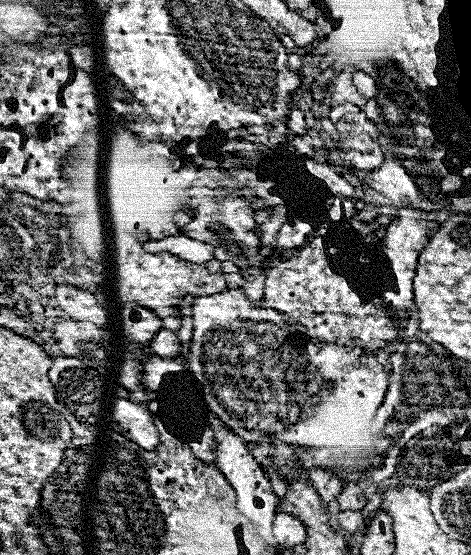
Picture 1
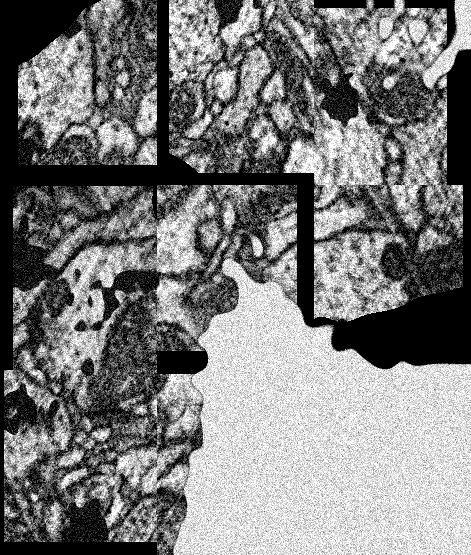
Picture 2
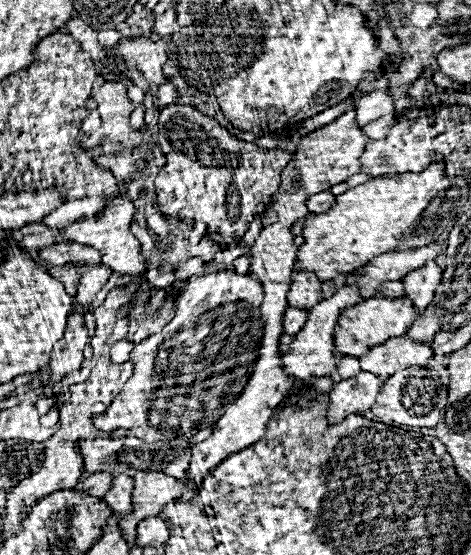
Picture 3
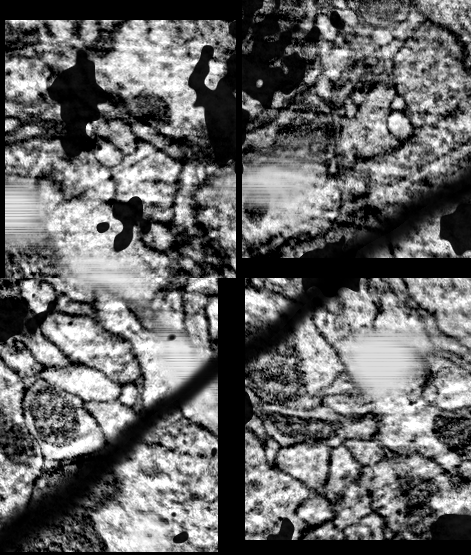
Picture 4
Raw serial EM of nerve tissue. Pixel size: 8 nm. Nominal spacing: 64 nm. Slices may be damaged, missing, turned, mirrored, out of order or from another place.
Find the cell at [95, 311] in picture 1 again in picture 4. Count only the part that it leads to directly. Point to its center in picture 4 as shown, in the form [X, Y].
[41, 299]

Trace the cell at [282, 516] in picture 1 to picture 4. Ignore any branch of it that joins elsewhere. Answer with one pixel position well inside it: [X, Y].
[315, 510]

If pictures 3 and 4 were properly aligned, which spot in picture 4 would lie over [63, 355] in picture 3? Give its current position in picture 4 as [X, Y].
[407, 315]

